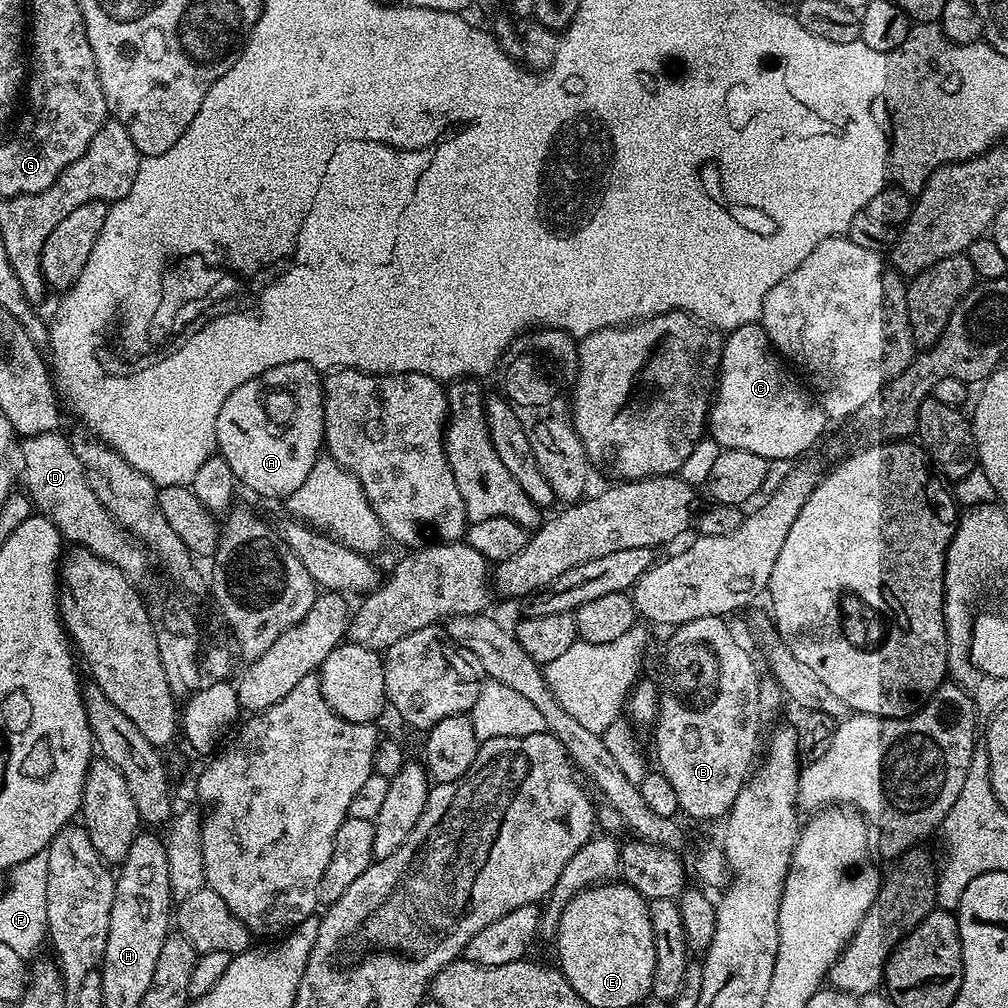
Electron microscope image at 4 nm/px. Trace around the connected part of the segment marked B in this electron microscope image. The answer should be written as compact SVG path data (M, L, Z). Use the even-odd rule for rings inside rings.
M703 616L694 618L685 624L675 625L671 629L672 637L664 644L664 657L660 660L660 680L658 679L658 691L656 694L656 719L654 721L654 742L656 744L656 758L658 770L664 777L669 779L670 786L673 786L674 792L678 796L678 802L681 811L692 818L698 820L710 820L712 818L720 819L725 817L732 808L734 798L737 797L738 790L744 787L750 774L754 759L752 756L758 746L758 734L760 732L760 699L758 690L762 679L761 673L756 673L756 664L752 661L752 656L736 641L734 633L728 629L727 619L718 616Z

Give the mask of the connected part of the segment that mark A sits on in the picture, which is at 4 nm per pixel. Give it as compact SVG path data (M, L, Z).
M286 362L258 374L254 378L250 378L250 382L242 382L242 386L238 386L238 390L234 390L230 394L230 398L226 398L226 402L222 402L222 410L218 410L216 447L218 455L226 458L226 462L230 462L230 470L234 470L237 481L243 487L245 484L250 491L257 492L258 495L265 496L268 500L283 501L290 494L294 494L294 490L298 490L298 486L302 486L302 482L306 482L310 470L314 470L314 462L321 455L324 448L324 386L321 373L306 362Z

